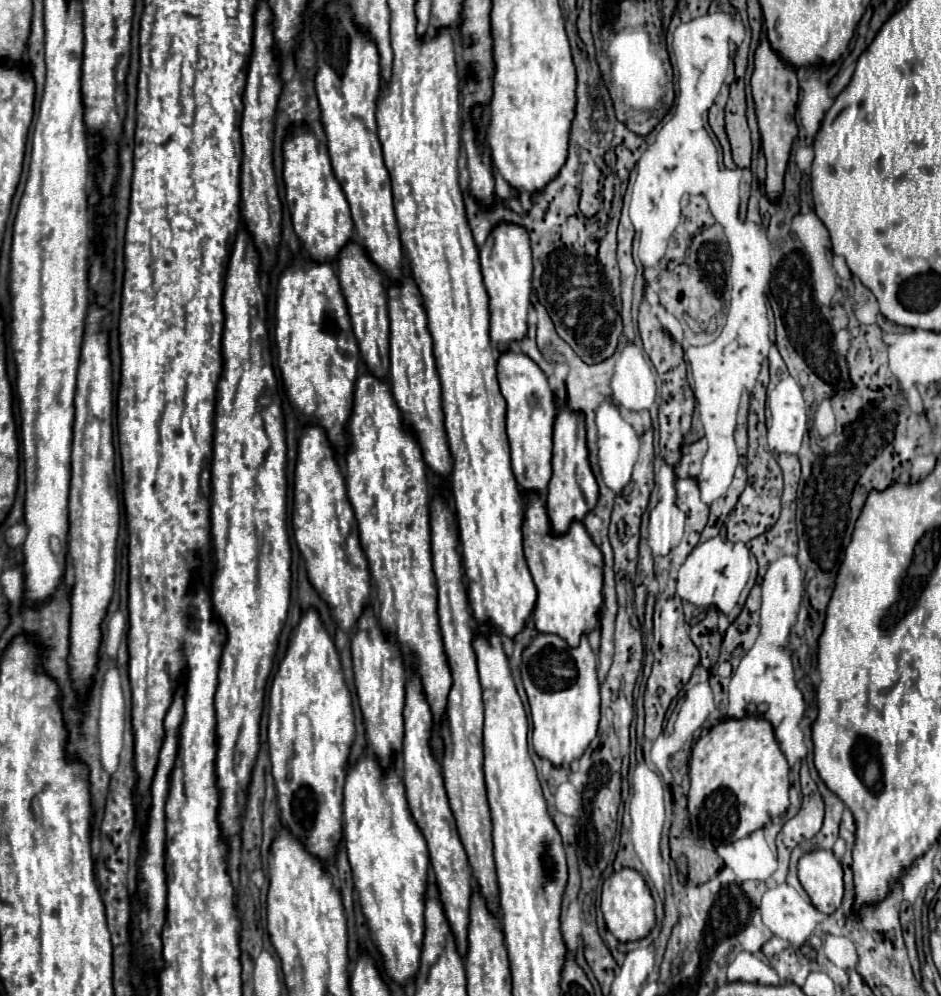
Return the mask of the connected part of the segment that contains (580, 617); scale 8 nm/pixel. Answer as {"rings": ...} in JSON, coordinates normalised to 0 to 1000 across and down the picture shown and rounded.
{"rings":[[[569,495],[558,501],[560,513],[556,525],[556,549],[571,589],[571,605],[566,611],[569,630],[575,636],[594,638],[605,650],[613,650],[617,638],[626,638],[634,630],[641,613],[641,555],[615,523],[609,523],[600,537],[588,539],[583,535],[579,501]]]}

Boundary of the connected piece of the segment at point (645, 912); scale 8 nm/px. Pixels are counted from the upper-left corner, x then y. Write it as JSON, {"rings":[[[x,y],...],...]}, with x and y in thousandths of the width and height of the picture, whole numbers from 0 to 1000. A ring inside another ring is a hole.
{"rings":[[[662,870],[660,874],[656,874],[647,883],[643,883],[641,897],[639,897],[639,915],[643,921],[645,933],[660,947],[683,943],[696,929],[696,905],[692,901],[692,895],[690,895],[683,879],[668,870]]]}

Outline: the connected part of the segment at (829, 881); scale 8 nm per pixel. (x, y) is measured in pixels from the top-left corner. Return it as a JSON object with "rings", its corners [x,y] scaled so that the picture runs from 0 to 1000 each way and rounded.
{"rings":[[[862,854],[849,862],[849,885],[862,907],[877,919],[894,909],[896,870],[885,854]]]}

